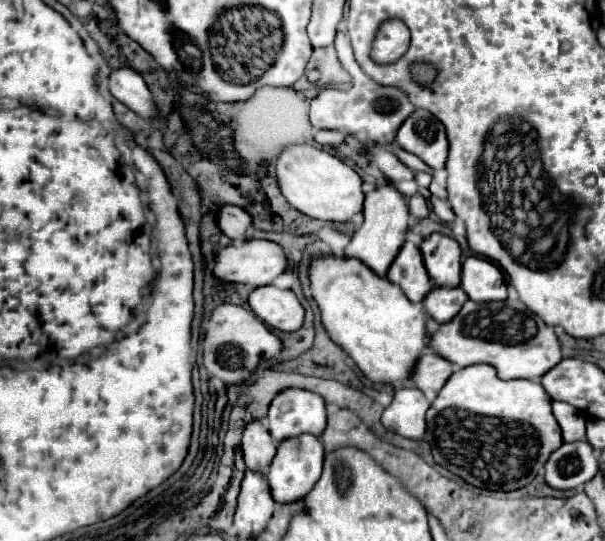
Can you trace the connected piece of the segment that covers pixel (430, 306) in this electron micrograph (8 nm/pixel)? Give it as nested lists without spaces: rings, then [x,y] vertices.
[[[432,288],[422,300],[422,306],[426,314],[434,318],[438,324],[446,324],[452,316],[460,312],[466,298],[468,296],[462,288]]]

